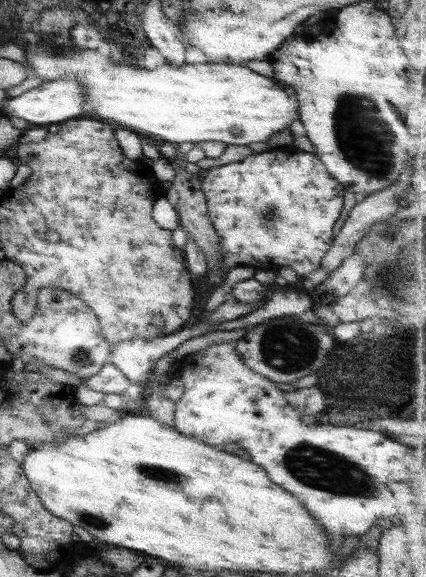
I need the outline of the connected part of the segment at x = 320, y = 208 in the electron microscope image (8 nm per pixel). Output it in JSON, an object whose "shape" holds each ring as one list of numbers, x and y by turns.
{"shape":[[273,149,273,153,253,153,253,155,245,157,243,161,226,163,225,165,221,165,221,167,217,166,216,168,208,169,200,176,200,188,206,201,208,220,218,235,220,270,217,273,207,273,207,275,209,275,209,281,214,282,216,285,225,278,225,274,229,269,237,267,239,263,249,263,249,261,253,261,253,259,259,259,259,261,263,263,263,257,273,263,273,269,278,267,289,267,289,269,293,269,299,277,301,284,303,284,306,275,309,275,311,271,320,267,320,259,323,257,325,251,329,249,333,239,331,236,331,227,333,227,333,223,337,221,339,211,341,211,341,203,343,203,343,189,341,189,341,185,337,185,337,181,333,181,333,177,329,177,329,175,325,173,325,167,321,165,321,161,319,161,313,153,303,153,301,149]]}

